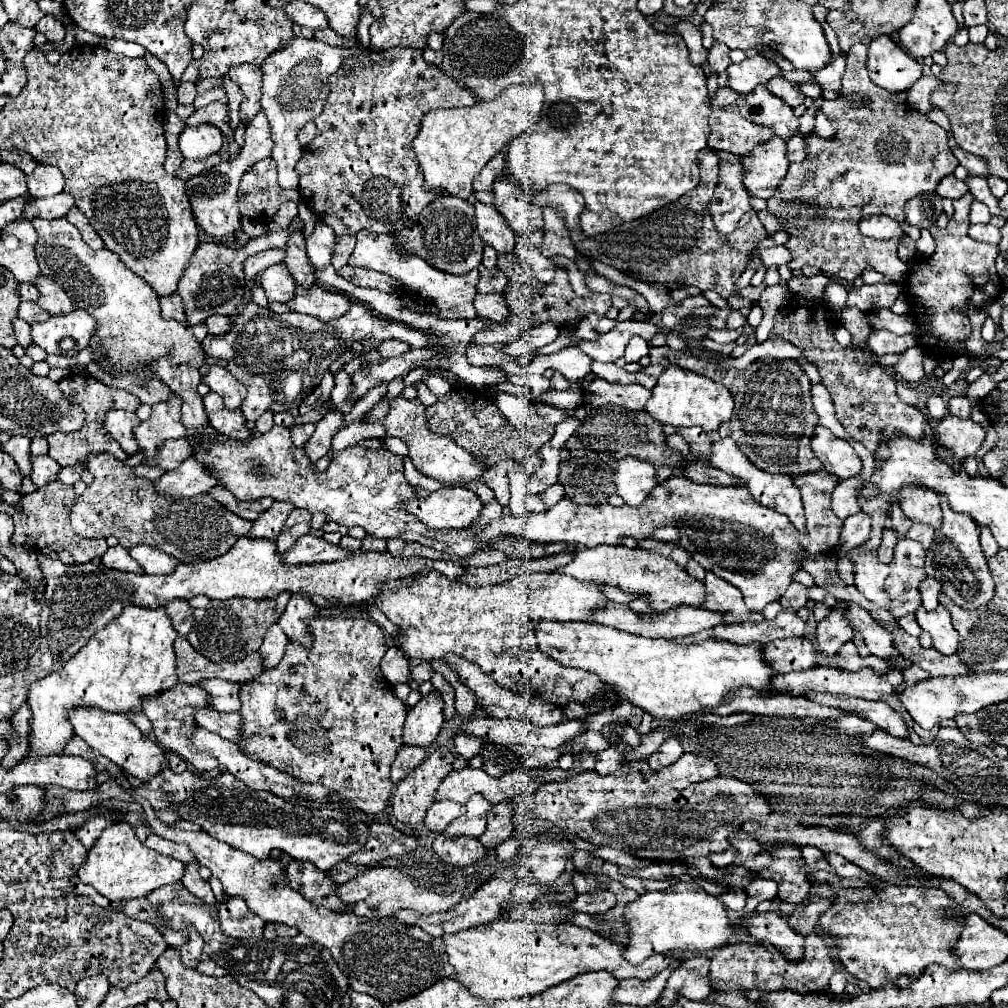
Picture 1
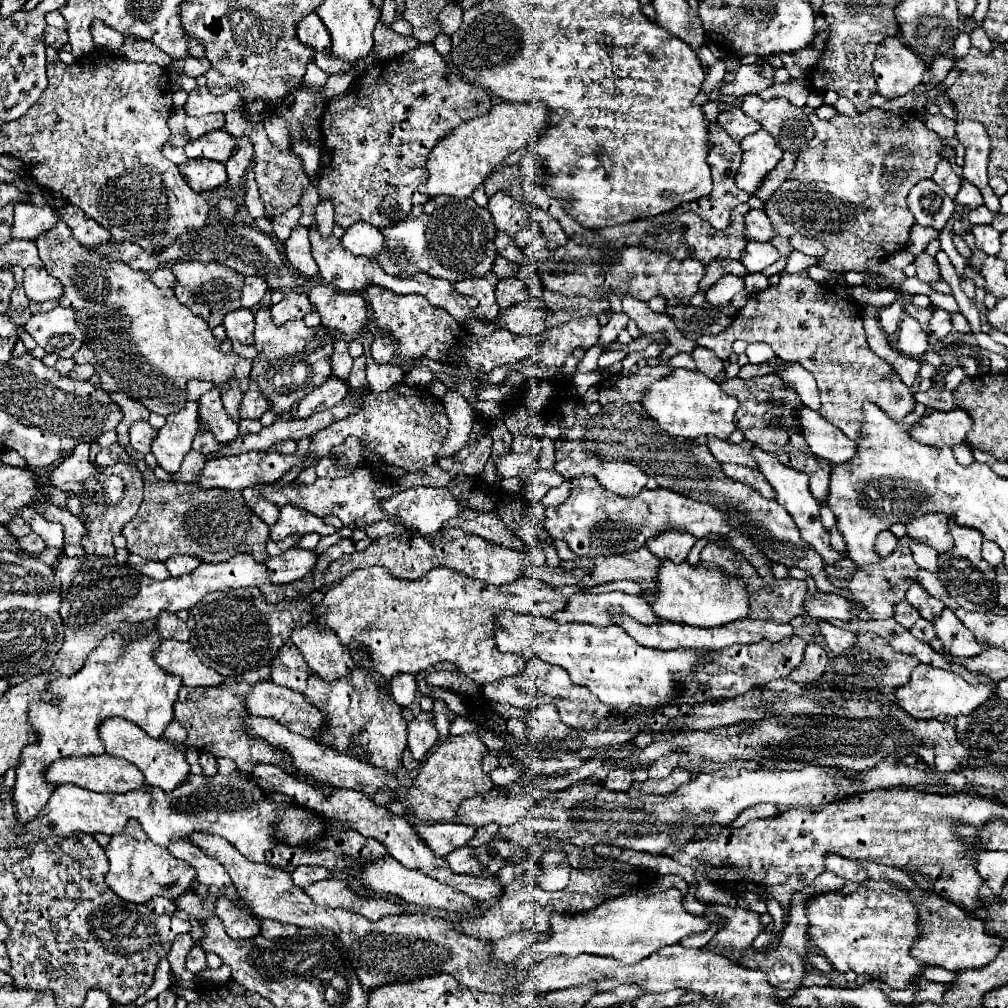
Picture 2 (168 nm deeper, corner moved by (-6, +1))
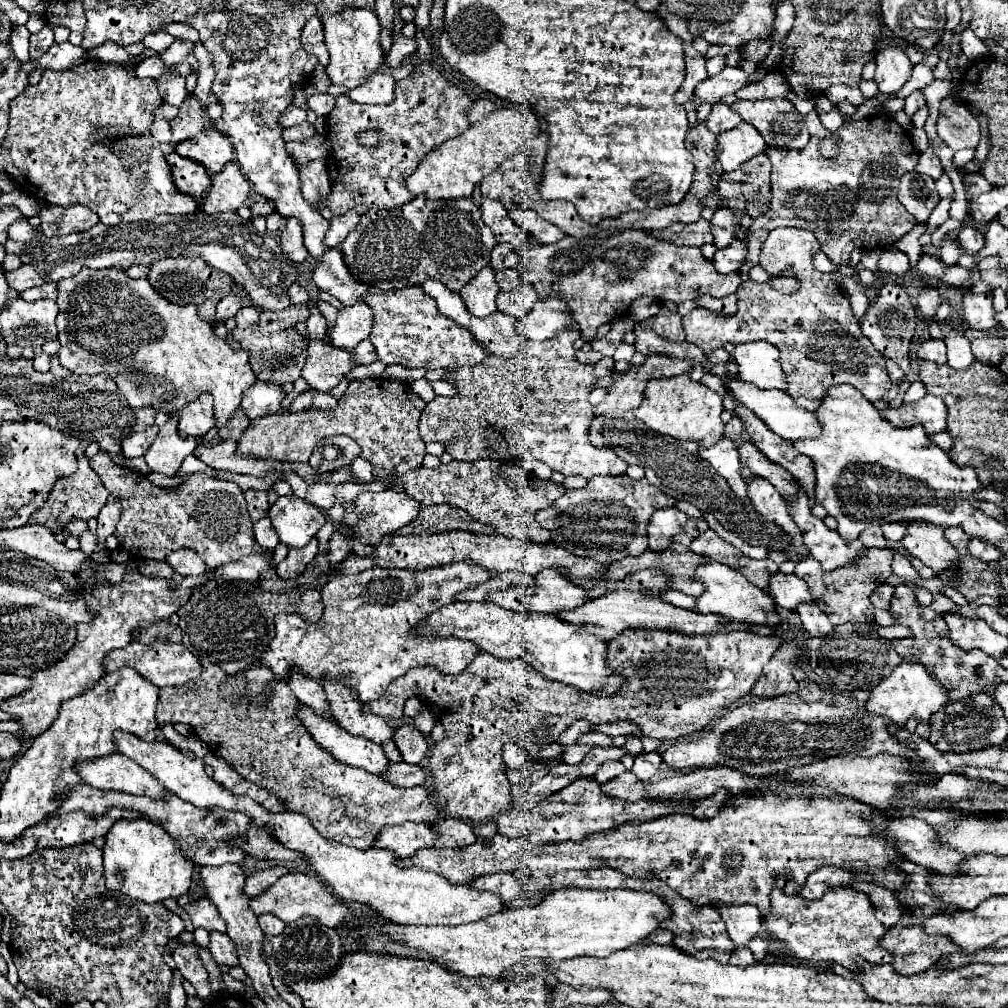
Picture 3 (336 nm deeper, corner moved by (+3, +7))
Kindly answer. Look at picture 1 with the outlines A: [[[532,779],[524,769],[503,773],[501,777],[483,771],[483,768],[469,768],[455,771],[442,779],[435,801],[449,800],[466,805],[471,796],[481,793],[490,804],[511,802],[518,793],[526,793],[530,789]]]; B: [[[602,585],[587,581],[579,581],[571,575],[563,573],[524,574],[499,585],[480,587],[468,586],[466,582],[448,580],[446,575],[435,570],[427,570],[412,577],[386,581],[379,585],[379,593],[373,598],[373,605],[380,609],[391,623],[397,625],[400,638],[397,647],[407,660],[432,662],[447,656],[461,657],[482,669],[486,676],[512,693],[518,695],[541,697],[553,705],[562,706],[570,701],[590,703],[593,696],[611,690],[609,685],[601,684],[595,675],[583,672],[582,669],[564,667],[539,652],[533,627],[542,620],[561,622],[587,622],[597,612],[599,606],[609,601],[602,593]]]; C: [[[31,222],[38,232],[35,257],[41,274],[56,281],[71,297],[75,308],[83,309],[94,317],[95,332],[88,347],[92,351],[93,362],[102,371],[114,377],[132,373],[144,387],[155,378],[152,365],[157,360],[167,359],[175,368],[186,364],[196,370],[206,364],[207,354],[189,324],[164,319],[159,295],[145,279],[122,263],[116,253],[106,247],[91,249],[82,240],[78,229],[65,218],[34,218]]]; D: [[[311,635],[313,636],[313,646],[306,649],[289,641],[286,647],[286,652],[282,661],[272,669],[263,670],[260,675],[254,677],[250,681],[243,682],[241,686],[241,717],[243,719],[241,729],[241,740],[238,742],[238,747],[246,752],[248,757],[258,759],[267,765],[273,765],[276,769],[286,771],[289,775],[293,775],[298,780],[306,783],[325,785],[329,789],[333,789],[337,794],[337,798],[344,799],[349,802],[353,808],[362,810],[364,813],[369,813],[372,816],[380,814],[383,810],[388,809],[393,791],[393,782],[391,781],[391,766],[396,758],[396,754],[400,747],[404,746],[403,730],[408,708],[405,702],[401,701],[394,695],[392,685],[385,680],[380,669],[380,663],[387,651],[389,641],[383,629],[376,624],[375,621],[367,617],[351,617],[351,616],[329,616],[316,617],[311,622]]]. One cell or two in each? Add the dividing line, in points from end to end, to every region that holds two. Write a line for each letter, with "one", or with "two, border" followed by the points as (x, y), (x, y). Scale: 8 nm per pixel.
A: one
B: one
C: one
D: one

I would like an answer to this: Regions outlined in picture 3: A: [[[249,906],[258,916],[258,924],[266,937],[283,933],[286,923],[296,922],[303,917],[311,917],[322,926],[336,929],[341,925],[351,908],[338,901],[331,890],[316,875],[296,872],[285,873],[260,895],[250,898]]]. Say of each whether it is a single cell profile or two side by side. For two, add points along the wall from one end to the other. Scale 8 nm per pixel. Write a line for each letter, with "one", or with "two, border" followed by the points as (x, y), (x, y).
A: two, border (258, 917), (262, 913), (272, 913), (285, 923)

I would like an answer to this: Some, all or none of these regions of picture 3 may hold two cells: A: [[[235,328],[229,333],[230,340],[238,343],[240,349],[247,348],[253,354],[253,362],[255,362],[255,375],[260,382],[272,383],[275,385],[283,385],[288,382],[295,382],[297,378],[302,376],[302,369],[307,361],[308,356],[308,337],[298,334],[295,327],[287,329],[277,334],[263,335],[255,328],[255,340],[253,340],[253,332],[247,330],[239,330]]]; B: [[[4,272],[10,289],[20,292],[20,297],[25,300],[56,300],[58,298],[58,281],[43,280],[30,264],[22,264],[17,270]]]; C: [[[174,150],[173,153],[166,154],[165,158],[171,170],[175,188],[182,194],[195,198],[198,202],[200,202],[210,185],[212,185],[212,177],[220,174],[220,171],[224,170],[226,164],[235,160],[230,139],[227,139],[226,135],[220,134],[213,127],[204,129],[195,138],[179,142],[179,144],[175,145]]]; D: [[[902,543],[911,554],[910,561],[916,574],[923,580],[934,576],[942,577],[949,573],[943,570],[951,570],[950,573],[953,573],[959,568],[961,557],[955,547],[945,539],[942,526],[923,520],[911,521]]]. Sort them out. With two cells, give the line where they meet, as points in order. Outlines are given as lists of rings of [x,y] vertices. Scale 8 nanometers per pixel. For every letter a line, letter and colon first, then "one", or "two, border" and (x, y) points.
A: one
B: two, border (45, 280), (41, 285), (27, 288), (20, 293)
C: two, border (174, 152), (196, 161), (212, 176)
D: two, border (911, 557), (920, 559), (933, 571), (934, 575)

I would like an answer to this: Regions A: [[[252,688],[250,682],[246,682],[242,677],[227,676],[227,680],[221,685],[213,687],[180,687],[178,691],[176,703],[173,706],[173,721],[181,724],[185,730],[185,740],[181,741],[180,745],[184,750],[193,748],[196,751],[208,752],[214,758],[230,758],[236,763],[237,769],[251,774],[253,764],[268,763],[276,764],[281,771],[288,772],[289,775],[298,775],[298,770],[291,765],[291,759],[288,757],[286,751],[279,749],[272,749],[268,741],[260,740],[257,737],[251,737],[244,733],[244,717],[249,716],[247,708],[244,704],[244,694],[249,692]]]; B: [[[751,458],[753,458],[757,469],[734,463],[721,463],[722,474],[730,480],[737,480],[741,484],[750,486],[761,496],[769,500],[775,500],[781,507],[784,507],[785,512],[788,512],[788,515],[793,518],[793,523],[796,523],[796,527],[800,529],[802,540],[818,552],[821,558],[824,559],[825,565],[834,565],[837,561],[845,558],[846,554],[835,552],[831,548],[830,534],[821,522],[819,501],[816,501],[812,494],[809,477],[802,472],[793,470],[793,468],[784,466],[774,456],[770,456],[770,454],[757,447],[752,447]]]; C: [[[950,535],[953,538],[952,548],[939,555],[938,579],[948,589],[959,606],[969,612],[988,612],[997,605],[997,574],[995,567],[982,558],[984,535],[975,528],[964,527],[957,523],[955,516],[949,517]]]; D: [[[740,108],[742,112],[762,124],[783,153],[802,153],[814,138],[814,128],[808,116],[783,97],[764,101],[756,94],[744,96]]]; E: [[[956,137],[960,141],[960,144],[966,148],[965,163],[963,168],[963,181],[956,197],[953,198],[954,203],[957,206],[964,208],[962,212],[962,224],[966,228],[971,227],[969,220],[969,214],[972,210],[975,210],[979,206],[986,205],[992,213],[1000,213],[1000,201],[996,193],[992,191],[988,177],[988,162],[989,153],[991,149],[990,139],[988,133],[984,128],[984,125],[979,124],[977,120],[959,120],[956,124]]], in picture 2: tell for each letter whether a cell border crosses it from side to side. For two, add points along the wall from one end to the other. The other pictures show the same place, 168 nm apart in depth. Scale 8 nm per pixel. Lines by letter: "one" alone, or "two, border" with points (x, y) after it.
A: one
B: two, border (757, 469), (771, 487), (775, 499)
C: one
D: one
E: two, border (963, 179), (967, 179), (981, 193), (984, 204)

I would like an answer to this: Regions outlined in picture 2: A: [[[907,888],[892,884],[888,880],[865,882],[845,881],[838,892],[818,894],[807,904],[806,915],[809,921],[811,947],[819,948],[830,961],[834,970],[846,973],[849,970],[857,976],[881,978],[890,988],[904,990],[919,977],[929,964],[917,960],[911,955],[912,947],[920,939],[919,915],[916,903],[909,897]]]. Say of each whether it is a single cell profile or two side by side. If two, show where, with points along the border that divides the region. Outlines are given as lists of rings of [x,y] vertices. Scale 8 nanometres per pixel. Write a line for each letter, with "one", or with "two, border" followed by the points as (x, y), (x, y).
A: one

